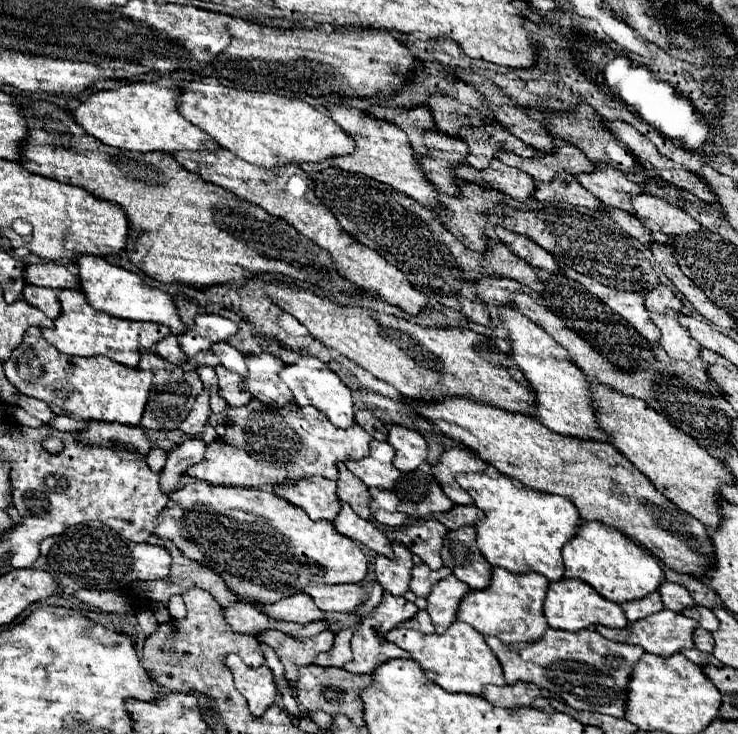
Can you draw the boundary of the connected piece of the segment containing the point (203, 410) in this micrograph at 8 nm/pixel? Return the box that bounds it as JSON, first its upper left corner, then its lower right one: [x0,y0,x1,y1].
[181,395,211,435]

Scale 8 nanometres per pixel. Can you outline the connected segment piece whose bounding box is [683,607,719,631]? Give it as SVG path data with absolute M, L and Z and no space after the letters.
M695 607L695 609L689 609L689 611L685 609L683 615L687 615L687 613L689 613L689 617L697 619L699 625L701 625L703 629L707 629L707 631L715 631L717 625L719 625L717 617L713 617L713 611L707 609L707 607Z

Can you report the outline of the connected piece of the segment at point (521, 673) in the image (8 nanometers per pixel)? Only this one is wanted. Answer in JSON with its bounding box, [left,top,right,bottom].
[487,629,645,717]

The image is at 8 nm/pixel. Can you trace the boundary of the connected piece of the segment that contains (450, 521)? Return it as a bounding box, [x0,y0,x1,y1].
[435,505,483,529]

